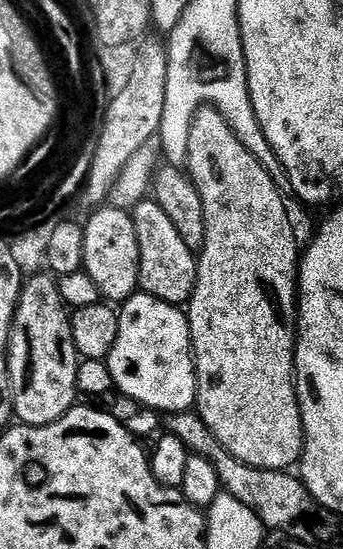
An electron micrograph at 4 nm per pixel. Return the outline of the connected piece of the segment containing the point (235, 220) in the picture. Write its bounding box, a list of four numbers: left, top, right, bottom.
[184,103,304,470]

